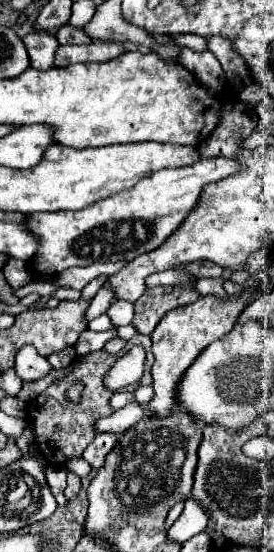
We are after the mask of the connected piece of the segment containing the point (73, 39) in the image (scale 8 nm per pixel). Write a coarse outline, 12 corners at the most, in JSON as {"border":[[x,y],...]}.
{"border":[[62,26],[56,38],[64,44],[90,44],[82,30]]}

